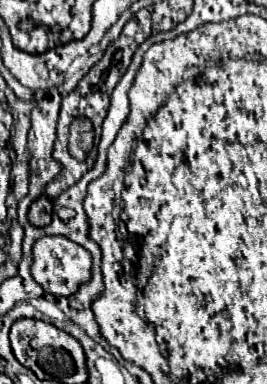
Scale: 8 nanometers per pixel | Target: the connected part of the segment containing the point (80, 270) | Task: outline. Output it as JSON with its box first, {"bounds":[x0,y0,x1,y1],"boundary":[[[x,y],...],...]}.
{"bounds":[32,235,92,295],"boundary":[[[44,235],[40,237],[34,247],[32,247],[32,257],[34,257],[34,263],[32,263],[32,277],[34,281],[48,293],[52,295],[72,295],[78,291],[78,287],[90,279],[90,267],[92,267],[92,255],[72,243],[70,239],[66,237],[58,237],[58,235]]]}

